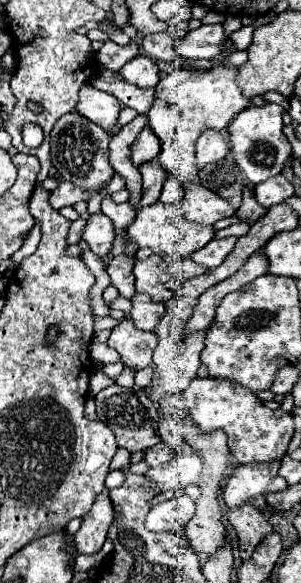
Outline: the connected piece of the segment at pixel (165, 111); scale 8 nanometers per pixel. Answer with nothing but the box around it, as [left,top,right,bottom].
[148,51,250,185]

